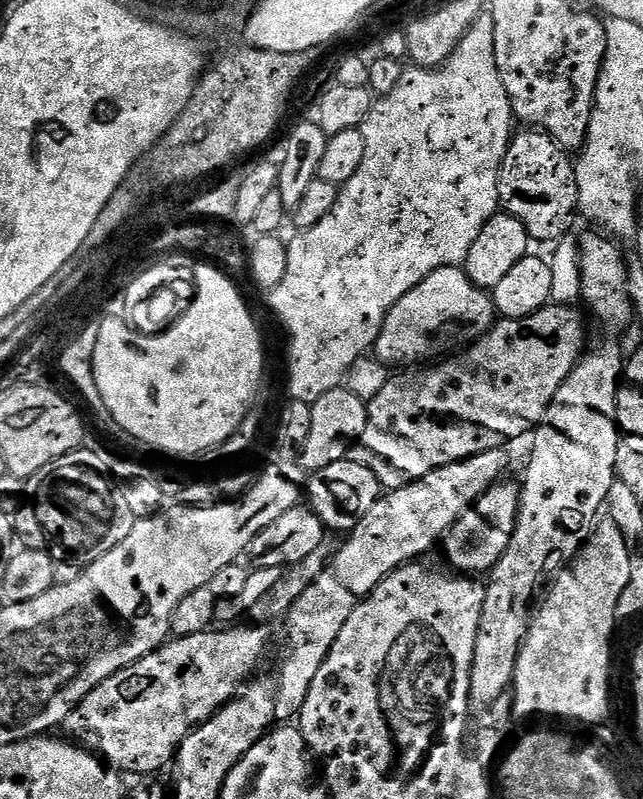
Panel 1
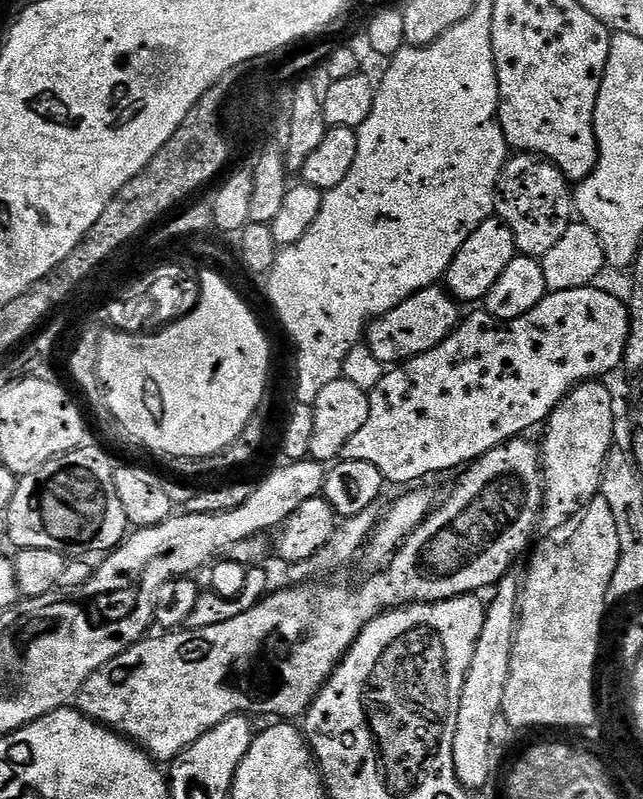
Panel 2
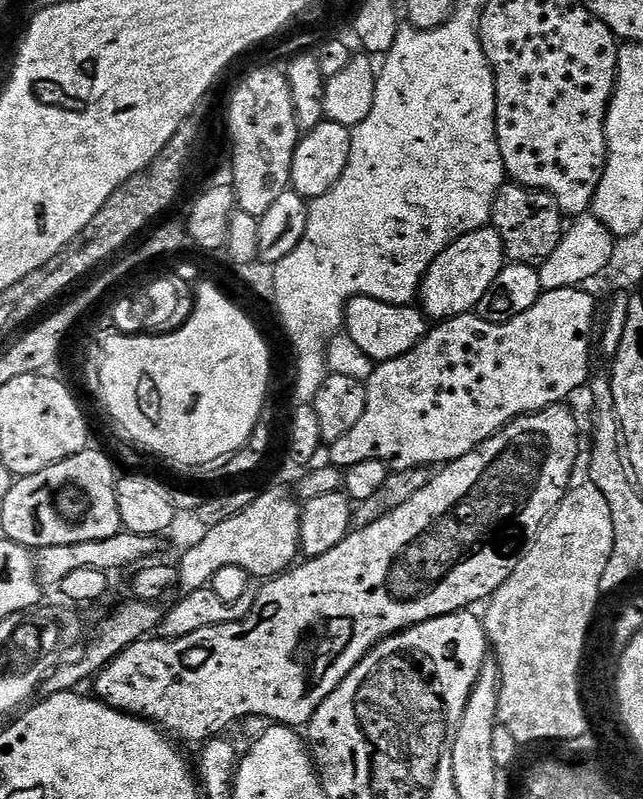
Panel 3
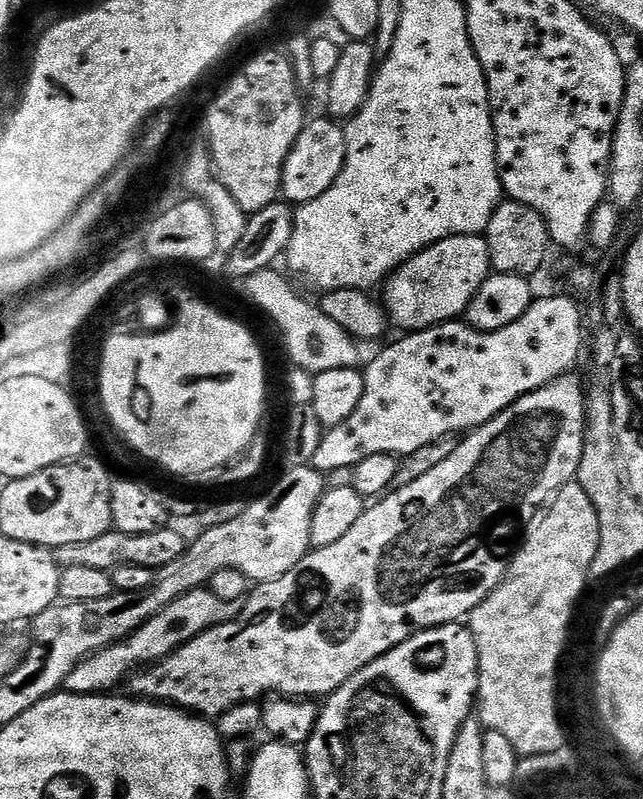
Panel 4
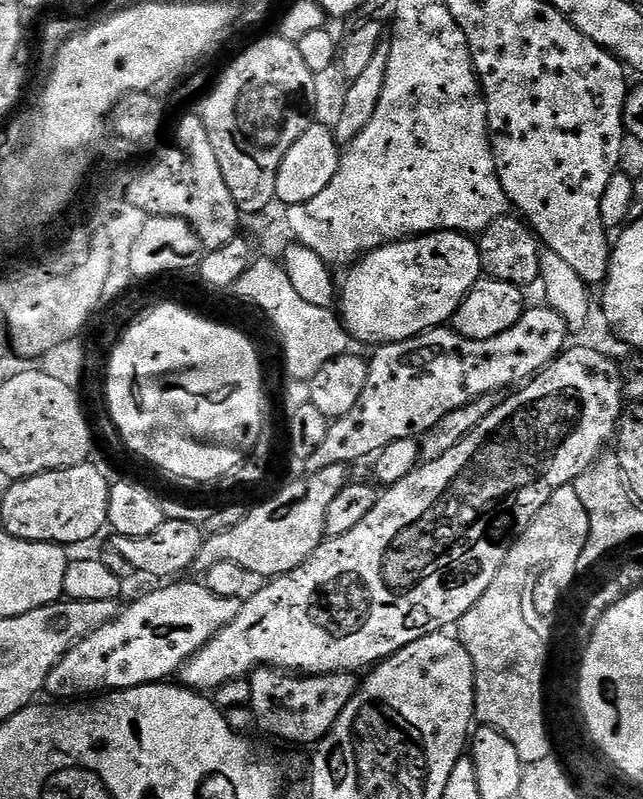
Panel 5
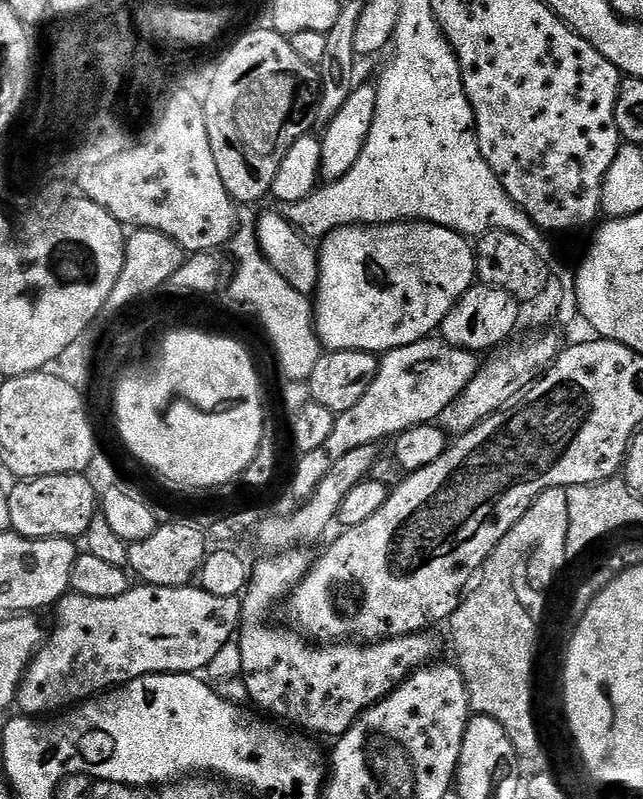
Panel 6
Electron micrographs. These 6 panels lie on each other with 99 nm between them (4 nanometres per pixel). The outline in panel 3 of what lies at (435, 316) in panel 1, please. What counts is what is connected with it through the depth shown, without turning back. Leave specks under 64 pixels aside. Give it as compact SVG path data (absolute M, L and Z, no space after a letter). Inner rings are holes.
M359 296L348 301L344 310L344 328L350 339L373 362L393 360L418 346L428 332L430 321L419 307L407 304L383 304L374 298Z

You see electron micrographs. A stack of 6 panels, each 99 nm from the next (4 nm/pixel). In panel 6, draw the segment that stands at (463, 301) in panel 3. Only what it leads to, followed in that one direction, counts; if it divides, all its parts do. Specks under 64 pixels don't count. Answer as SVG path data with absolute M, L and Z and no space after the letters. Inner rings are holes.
M419 220L393 224L350 224L323 237L318 248L319 287L314 293L316 336L329 352L383 354L427 340L457 302L477 283L476 254L469 237Z

